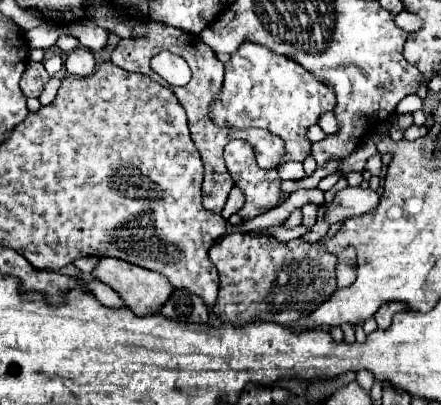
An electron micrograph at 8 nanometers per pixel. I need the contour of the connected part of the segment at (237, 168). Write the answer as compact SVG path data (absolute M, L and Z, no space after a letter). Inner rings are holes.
M232 140L224 150L226 166L238 188L246 194L246 204L240 216L250 220L270 210L280 200L280 176L278 170L262 170L256 164L254 152L248 142Z

